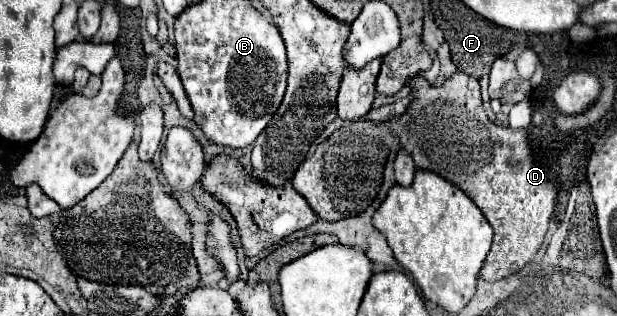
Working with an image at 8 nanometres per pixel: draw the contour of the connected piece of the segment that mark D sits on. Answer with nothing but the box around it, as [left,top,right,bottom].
[293,72,595,282]

